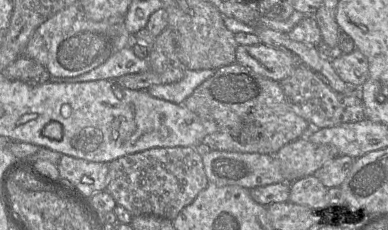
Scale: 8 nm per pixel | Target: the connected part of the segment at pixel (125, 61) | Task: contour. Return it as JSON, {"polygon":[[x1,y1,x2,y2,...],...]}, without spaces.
{"polygon":[[126,46,120,51,109,57,104,63,94,68,93,70,81,74,76,77,54,77,51,76,48,82,51,83,74,83,74,82,87,82,95,80,115,80,127,74,143,73,149,69,148,57,146,59,138,58,130,46]]}

